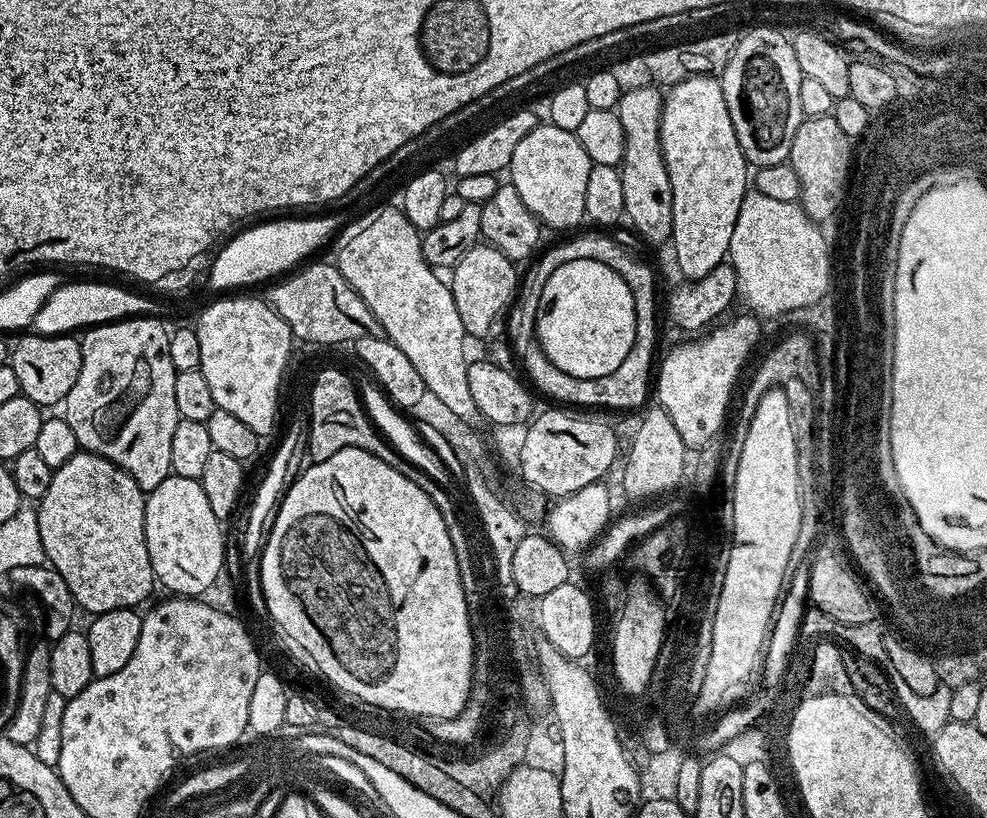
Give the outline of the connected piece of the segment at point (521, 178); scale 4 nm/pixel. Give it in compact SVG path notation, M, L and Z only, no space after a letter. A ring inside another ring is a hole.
M550 122L537 123L534 130L530 130L530 134L526 134L526 138L522 138L522 142L518 142L517 148L514 149L514 158L509 162L507 171L512 172L510 182L514 186L514 190L518 190L518 198L522 198L522 202L526 202L529 210L535 214L536 219L540 221L541 225L552 228L572 228L579 220L585 219L584 207L586 206L586 182L590 178L590 170L592 169L592 159L586 154L586 150L582 150L582 146L578 142L575 132L567 132L558 126L554 126Z

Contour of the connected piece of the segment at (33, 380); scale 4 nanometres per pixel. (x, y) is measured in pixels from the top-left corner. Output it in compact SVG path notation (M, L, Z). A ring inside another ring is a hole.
M72 334L31 335L22 337L10 352L10 363L18 378L18 386L22 395L38 405L59 405L66 394L70 394L70 386L78 382L78 370L82 370L80 340Z

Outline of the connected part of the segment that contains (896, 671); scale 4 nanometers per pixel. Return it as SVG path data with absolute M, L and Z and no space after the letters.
M809 607L803 615L802 632L804 636L820 636L816 638L831 638L841 645L849 644L852 647L849 649L855 655L865 661L873 660L888 675L887 683L896 693L903 715L905 712L922 731L939 734L942 726L946 726L950 720L952 689L939 680L933 661L923 651L920 652L925 657L922 653L907 648L902 642L904 640L891 627L888 629L880 623L879 619L875 619L865 624L839 624L837 620L831 620L826 614L822 614L822 610Z

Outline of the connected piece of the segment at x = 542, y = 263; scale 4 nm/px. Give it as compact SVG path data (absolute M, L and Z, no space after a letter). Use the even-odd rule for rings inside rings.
M592 230L596 232L588 232L585 236L576 236L573 240L568 240L565 244L556 244L528 273L523 273L522 279L518 284L518 291L506 312L506 327L508 329L508 340L512 343L513 353L519 349L527 349L534 343L534 333L536 331L536 311L540 308L540 295L542 294L542 286L546 286L546 278L550 278L550 274L554 274L554 270L558 270L558 266L566 266L566 262L574 262L578 258L590 258L598 262L606 262L606 266L610 266L618 274L622 274L622 278L630 286L630 294L634 298L634 310L636 311L636 333L634 334L634 346L630 346L630 354L626 361L626 370L611 372L597 380L579 380L570 374L566 374L562 370L556 372L556 380L560 380L560 384L568 384L568 396L580 396L579 402L575 405L580 410L592 410L588 408L624 408L620 410L640 410L645 407L644 399L650 396L650 381L654 376L654 361L656 356L656 276L652 273L652 268L644 260L639 260L636 256L631 256L622 245L616 240L611 240L608 234L600 230Z

